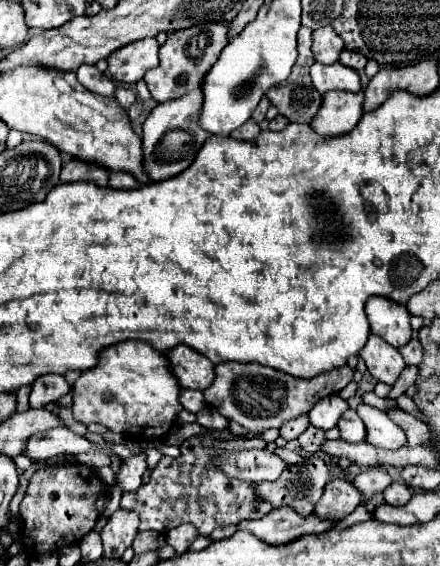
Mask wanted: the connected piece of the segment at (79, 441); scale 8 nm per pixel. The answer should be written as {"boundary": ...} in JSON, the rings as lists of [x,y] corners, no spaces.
{"boundary":[[[60,426],[54,430],[46,430],[46,434],[34,434],[30,442],[26,442],[26,450],[22,450],[22,456],[34,460],[48,460],[56,456],[70,456],[84,450],[106,450],[108,448],[90,442],[84,436],[74,434],[72,430]]]}

